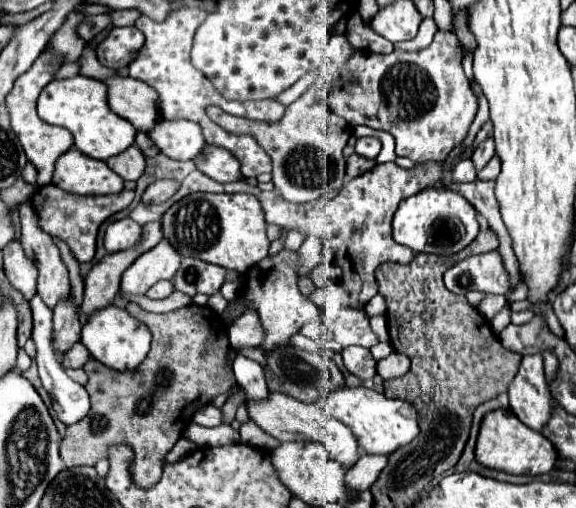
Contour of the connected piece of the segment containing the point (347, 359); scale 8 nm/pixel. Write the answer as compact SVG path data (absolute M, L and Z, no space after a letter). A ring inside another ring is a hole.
M350 345L350 347L344 347L340 353L342 353L344 365L346 365L346 369L350 373L358 375L360 379L374 377L374 373L376 373L376 361L370 355L370 349L360 347L360 345Z

